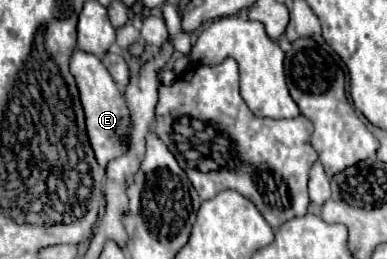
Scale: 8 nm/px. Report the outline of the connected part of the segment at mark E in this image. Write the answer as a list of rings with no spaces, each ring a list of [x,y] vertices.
[[[76,49],[70,57],[70,73],[74,75],[78,91],[80,91],[80,101],[82,101],[84,113],[86,113],[86,131],[88,131],[90,145],[96,153],[98,163],[102,167],[106,167],[106,163],[110,159],[114,159],[126,151],[124,139],[130,129],[130,121],[128,121],[128,109],[126,109],[124,97],[122,97],[120,89],[116,87],[114,79],[110,77],[108,69],[92,53]]]

